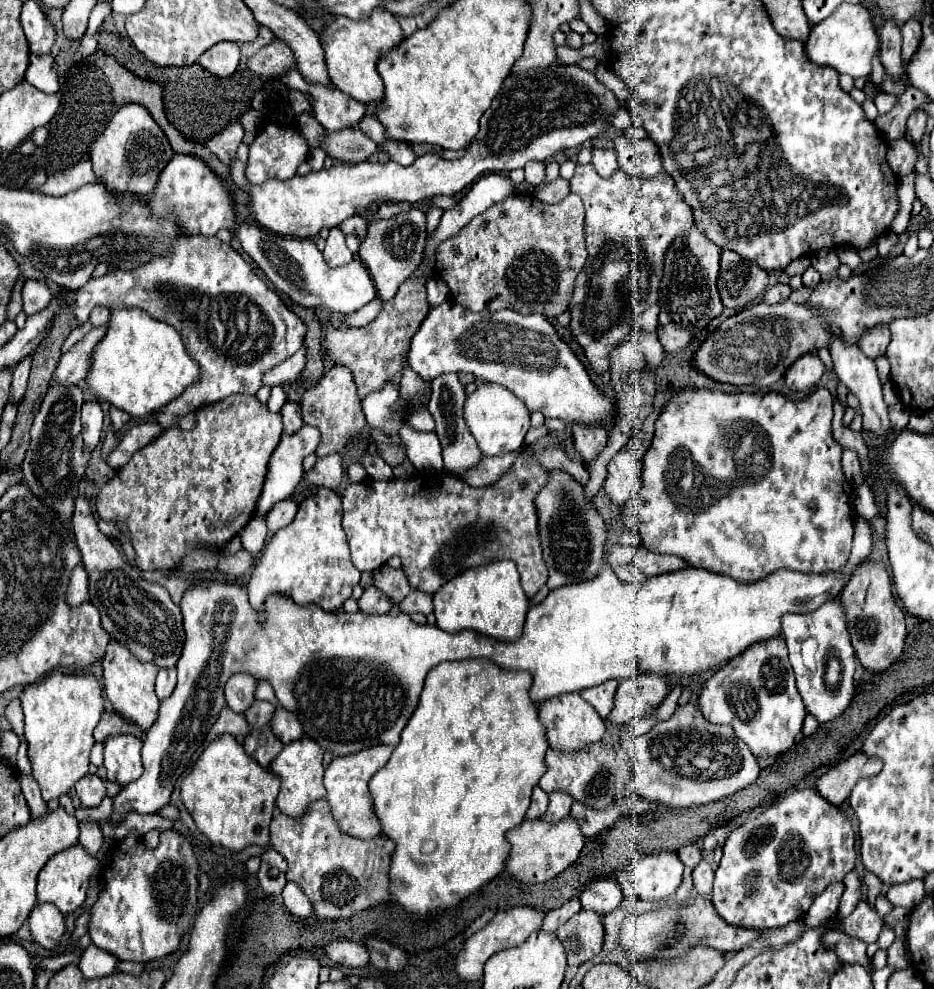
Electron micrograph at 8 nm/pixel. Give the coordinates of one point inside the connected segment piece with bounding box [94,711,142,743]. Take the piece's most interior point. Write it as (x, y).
(110, 723)

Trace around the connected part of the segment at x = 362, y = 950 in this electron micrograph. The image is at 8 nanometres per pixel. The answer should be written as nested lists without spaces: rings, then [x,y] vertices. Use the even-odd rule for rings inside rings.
[[[334,939],[324,945],[324,953],[330,961],[344,967],[362,967],[368,963],[368,951],[364,945],[358,945],[348,939]]]

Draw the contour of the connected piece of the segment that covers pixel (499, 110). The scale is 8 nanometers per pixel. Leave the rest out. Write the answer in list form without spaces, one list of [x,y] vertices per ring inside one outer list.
[[[552,63],[522,73],[512,73],[492,107],[480,119],[480,131],[470,143],[464,157],[456,161],[438,155],[422,155],[412,165],[402,167],[394,161],[388,163],[338,163],[332,169],[310,171],[306,177],[292,177],[288,181],[268,181],[250,187],[252,213],[256,221],[278,233],[290,237],[316,237],[320,229],[330,229],[348,217],[358,215],[360,209],[376,211],[384,203],[410,201],[420,205],[434,195],[456,195],[470,187],[486,173],[504,173],[522,169],[528,161],[546,161],[554,153],[580,147],[582,143],[600,137],[610,127],[610,115],[622,103],[616,95],[598,81],[592,71],[580,65]]]

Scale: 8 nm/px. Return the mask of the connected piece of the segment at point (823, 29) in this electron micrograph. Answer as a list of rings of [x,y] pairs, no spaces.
[[[848,3],[840,5],[828,19],[810,27],[810,35],[808,35],[808,41],[804,43],[804,49],[806,49],[810,63],[834,67],[838,73],[846,73],[852,79],[868,77],[868,73],[872,69],[872,65],[870,65],[872,55],[878,49],[878,37],[874,33],[868,9],[860,3],[858,5],[848,5]]]

